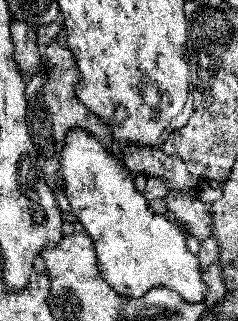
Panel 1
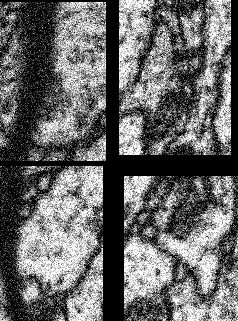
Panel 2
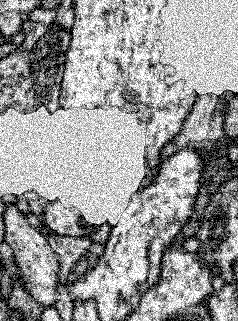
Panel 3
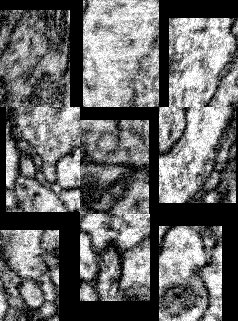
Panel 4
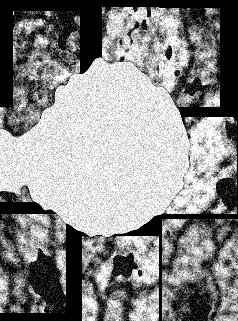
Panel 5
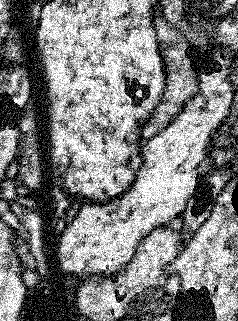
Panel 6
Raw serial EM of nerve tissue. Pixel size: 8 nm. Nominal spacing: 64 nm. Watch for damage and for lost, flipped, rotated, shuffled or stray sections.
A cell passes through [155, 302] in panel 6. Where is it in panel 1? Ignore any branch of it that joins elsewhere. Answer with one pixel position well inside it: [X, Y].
[77, 297]

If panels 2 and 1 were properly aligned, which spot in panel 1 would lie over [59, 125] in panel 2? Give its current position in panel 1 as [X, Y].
[143, 128]

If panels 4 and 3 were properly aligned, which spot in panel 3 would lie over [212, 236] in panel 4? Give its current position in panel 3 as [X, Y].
[219, 255]

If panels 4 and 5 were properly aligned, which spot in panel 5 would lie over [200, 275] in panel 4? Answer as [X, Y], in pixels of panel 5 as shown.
[207, 277]

